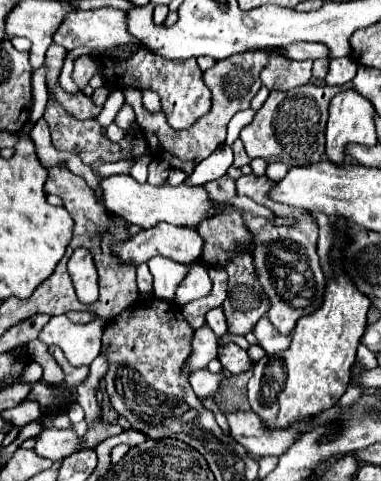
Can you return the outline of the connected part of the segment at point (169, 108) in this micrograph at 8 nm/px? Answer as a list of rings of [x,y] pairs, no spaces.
[[[139,49],[127,61],[113,61],[111,57],[103,55],[81,55],[75,59],[71,77],[79,85],[79,89],[83,89],[95,73],[101,73],[105,77],[105,83],[113,89],[133,87],[139,91],[155,91],[161,97],[163,113],[173,129],[189,129],[197,119],[211,111],[211,91],[205,87],[203,71],[193,57],[167,59],[149,49]]]

